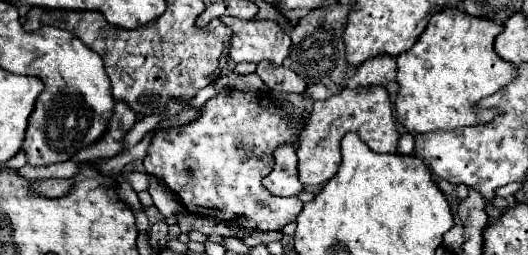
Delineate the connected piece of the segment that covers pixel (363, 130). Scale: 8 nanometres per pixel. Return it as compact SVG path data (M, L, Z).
M357 87L343 89L327 101L315 101L313 111L307 117L307 127L301 133L301 143L297 147L299 157L299 181L303 185L323 185L339 169L341 163L341 139L345 133L357 133L377 153L397 153L399 131L395 129L391 99L385 87Z

